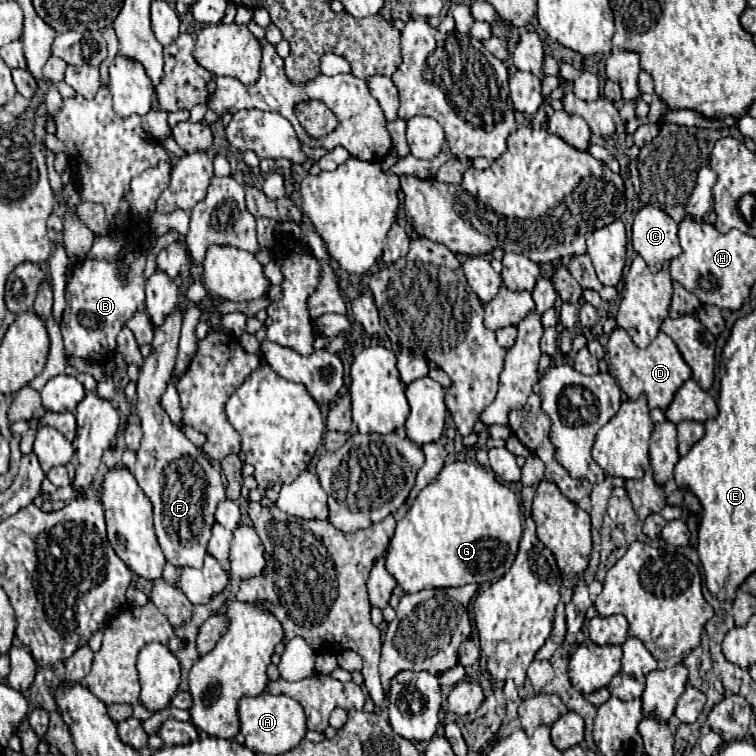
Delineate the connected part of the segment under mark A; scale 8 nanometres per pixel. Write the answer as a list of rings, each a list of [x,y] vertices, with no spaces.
[[[264,691],[258,697],[244,697],[240,701],[240,733],[246,737],[244,745],[254,753],[266,753],[266,755],[278,755],[288,753],[294,749],[294,745],[300,745],[300,741],[306,735],[306,715],[298,701],[294,701],[288,695],[270,695]]]

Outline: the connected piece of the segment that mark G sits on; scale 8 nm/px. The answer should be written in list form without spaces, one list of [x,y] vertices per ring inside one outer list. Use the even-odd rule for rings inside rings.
[[[454,461],[446,465],[438,477],[428,483],[416,497],[410,511],[398,521],[394,537],[386,553],[386,569],[404,589],[404,593],[418,593],[422,589],[460,587],[468,583],[492,583],[500,579],[516,559],[522,537],[522,511],[516,495],[482,465]]]

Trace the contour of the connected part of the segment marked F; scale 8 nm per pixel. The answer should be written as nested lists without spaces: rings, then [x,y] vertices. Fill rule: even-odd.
[[[178,307],[174,311],[174,315],[170,315],[166,319],[166,323],[156,329],[154,341],[152,341],[152,355],[148,359],[144,359],[144,367],[140,369],[138,389],[136,389],[136,409],[138,409],[138,417],[140,417],[140,425],[142,425],[142,445],[136,453],[136,469],[134,469],[134,477],[140,485],[140,489],[144,491],[144,495],[152,503],[154,529],[156,529],[158,543],[164,551],[164,557],[166,557],[168,563],[172,563],[178,569],[182,569],[182,567],[202,567],[202,561],[208,555],[206,547],[208,547],[208,541],[210,541],[210,529],[216,523],[216,519],[214,519],[216,507],[226,499],[226,493],[224,493],[226,487],[222,483],[220,473],[210,465],[208,457],[202,451],[198,451],[196,445],[178,427],[174,427],[168,413],[160,405],[162,393],[166,391],[168,379],[172,377],[172,371],[174,371],[180,325],[182,325],[182,309]]]

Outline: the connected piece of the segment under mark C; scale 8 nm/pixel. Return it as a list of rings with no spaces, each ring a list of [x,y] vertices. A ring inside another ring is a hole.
[[[644,205],[632,225],[632,245],[636,253],[644,257],[650,271],[662,269],[664,261],[670,261],[682,253],[678,243],[678,223],[654,205]]]

